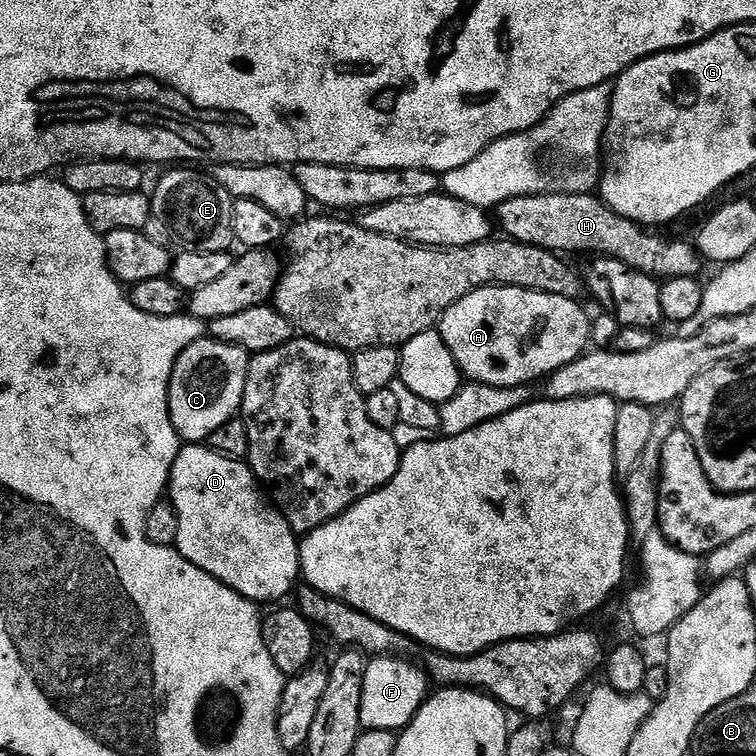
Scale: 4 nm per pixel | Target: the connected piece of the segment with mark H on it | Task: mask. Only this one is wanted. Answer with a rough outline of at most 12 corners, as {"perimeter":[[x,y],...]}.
{"perimeter":[[592,192],[496,205],[507,239],[613,256],[661,281],[701,275],[689,241],[655,236]]}

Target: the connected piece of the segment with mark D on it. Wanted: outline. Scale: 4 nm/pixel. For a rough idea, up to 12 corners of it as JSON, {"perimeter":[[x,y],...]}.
{"perimeter":[[189,443],[166,492],[182,558],[260,606],[300,540],[245,461]]}

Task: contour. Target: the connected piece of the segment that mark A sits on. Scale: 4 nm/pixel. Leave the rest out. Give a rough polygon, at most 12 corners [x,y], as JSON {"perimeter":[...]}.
{"perimeter":[[479,288],[438,331],[469,381],[531,385],[585,355],[582,305]]}

